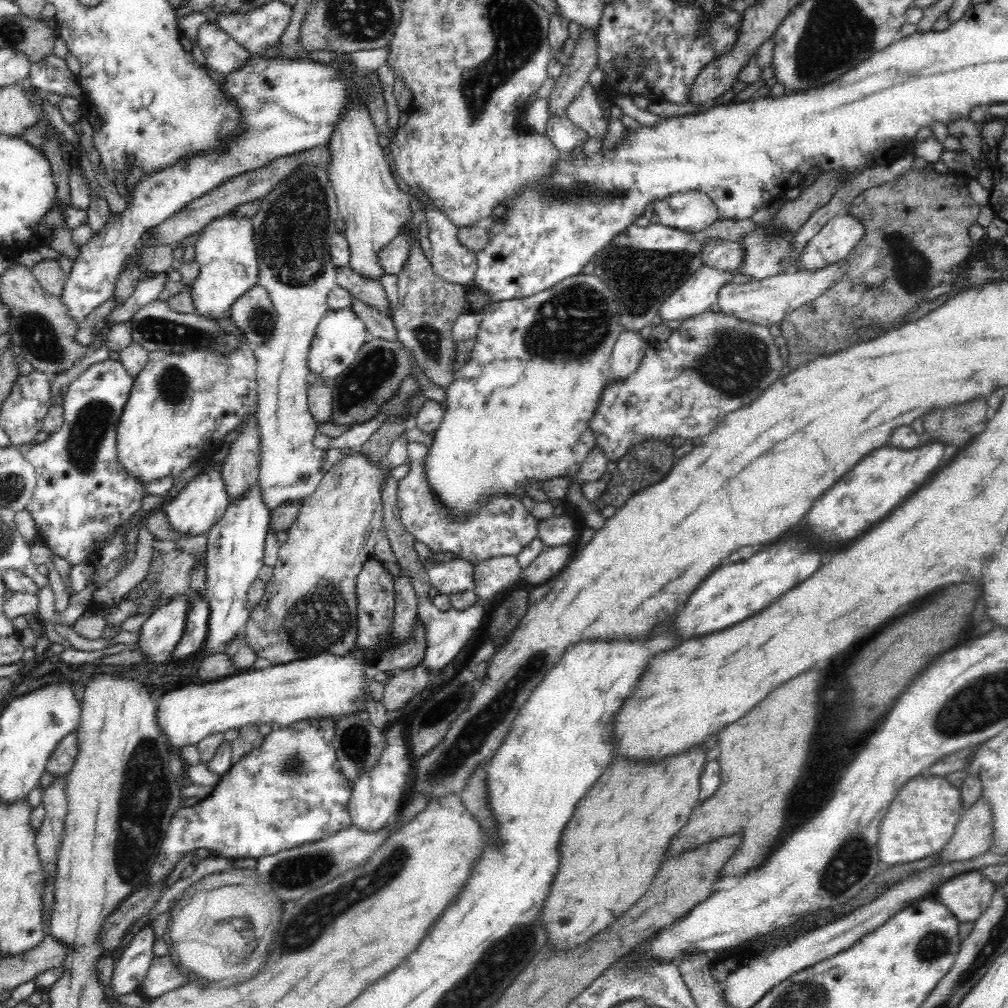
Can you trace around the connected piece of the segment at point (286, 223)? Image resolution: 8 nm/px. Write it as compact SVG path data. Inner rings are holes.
M302 165L285 181L282 181L262 201L258 214L251 220L255 234L255 245L259 254L259 284L270 295L277 312L277 324L272 338L263 345L250 345L257 359L257 383L259 405L256 421L260 429L260 460L257 480L262 502L270 510L286 503L295 503L308 498L320 484L323 474L320 467L325 461L326 452L312 443L317 433L316 423L308 411L306 376L310 342L314 338L320 319L328 312L328 293L337 286L337 276L330 259L329 240L336 233L335 222L339 218L336 195L329 174L320 167Z

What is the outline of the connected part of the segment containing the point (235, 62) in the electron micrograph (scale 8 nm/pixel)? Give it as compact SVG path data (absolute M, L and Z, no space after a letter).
M214 21L202 23L197 34L199 47L204 53L207 67L225 77L236 74L252 55L228 36Z

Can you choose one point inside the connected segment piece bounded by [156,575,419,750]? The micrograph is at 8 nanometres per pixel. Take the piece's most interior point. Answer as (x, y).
(327, 686)

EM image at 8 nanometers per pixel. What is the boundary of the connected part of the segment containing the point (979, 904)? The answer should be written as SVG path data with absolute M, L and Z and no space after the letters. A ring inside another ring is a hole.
M978 870L943 881L932 896L948 907L958 922L974 922L990 906L995 883Z

